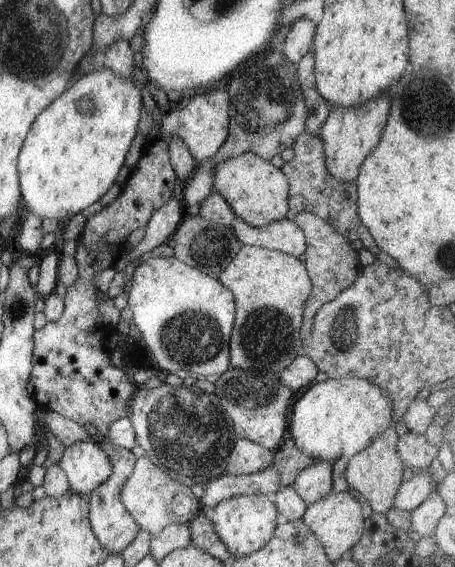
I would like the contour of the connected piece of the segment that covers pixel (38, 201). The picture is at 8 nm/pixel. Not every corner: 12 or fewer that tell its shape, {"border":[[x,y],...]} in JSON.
{"border":[[106,68],[32,122],[24,212],[72,217],[116,182],[140,91]]}

